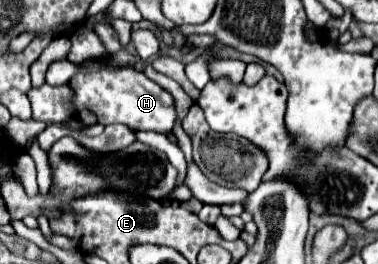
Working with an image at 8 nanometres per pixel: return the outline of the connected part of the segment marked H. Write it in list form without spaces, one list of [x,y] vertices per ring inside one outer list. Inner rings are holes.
[[[134,65],[124,67],[102,67],[90,73],[76,73],[68,85],[72,87],[72,109],[74,117],[84,125],[108,125],[124,123],[134,131],[158,131],[174,133],[176,127],[176,109],[174,97],[162,89],[158,83],[150,81],[144,73],[136,71]]]

